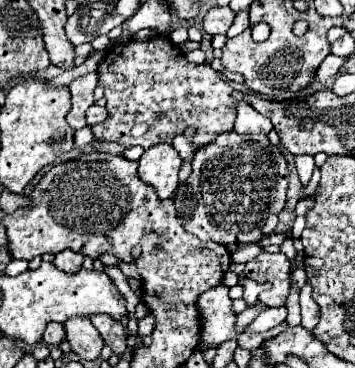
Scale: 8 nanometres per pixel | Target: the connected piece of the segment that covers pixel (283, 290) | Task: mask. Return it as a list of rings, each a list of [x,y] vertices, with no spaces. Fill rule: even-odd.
[[[261,252],[245,264],[243,274],[259,284],[269,284],[269,288],[259,294],[259,302],[269,308],[285,306],[291,290],[291,262],[283,252]]]

